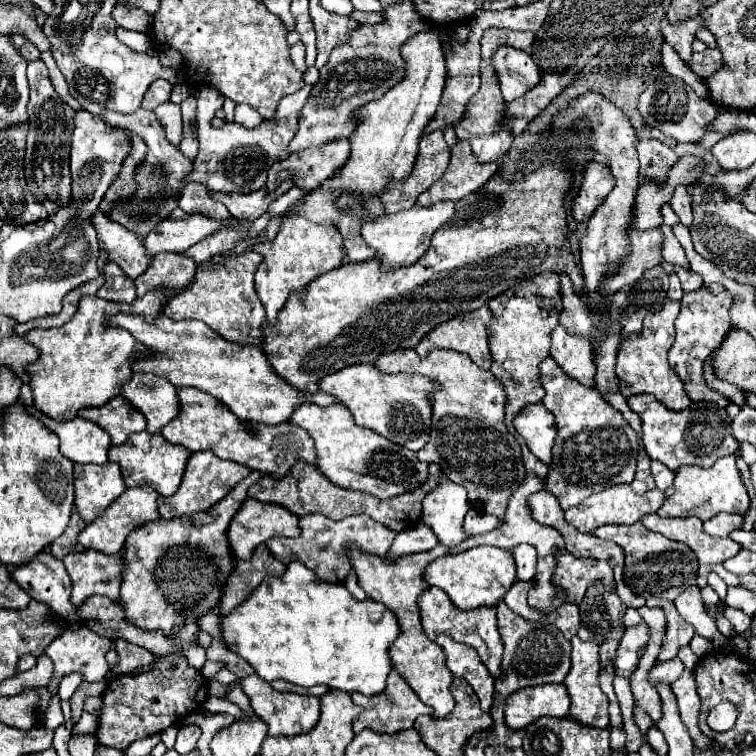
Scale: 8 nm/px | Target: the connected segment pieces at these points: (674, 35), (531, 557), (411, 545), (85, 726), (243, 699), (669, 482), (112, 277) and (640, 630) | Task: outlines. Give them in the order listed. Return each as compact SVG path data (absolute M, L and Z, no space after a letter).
M702 18L686 20L686 24L668 24L668 20L662 20L662 34L668 44L678 52L678 56L688 64L692 58L692 42L696 38L696 30L704 26Z
M520 544L512 550L516 560L516 580L528 582L536 574L536 550L530 544Z
M422 520L412 526L406 528L404 532L396 534L396 540L388 552L388 560L396 560L396 556L404 556L406 552L422 552L422 550L430 550L438 544L436 534L432 532L432 528L428 524L424 524Z
M82 712L82 718L74 724L74 734L96 734L98 718L94 718L88 712Z
M238 682L232 686L232 690L226 694L226 698L228 698L230 702L238 704L238 706L248 706L248 696L244 696L244 692L242 692L242 688L240 688Z
M652 460L652 476L656 480L656 488L664 492L664 496L672 496L674 492L674 472L668 470L662 462Z
M114 262L104 266L104 286L96 292L96 296L104 298L104 300L114 300L114 302L134 302L136 300L136 290L134 290L134 280L130 280L128 276L124 276L124 272L120 272L120 266L116 266Z
M646 622L626 628L614 660L614 668L618 676L630 680L630 676L638 668L638 660L642 658L648 640L650 640L650 628Z

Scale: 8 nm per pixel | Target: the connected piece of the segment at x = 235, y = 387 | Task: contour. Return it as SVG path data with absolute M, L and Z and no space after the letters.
M160 312L154 322L146 322L136 314L116 314L108 316L108 326L126 328L136 340L148 346L150 356L132 362L132 372L152 372L156 376L166 378L176 388L198 388L218 402L222 402L232 414L240 420L264 422L264 424L282 424L288 422L294 408L302 402L316 402L320 406L328 406L336 400L326 392L316 392L312 396L304 396L304 392L296 392L290 384L280 380L272 368L268 368L266 356L258 346L250 344L232 344L224 340L220 334L212 332L204 322L198 320L180 320L172 322L164 312Z

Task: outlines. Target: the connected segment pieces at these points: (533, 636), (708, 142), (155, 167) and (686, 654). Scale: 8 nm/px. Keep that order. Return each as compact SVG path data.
M500 600L496 604L496 616L498 616L498 630L500 638L504 644L504 658L502 658L502 676L496 680L494 690L498 696L494 696L494 704L490 708L492 716L492 728L480 732L479 738L483 734L486 736L488 744L496 746L506 746L506 748L516 748L522 744L522 736L516 736L514 730L504 726L504 700L512 690L520 690L524 686L536 686L536 684L548 684L548 682L564 682L564 676L570 670L570 642L564 638L564 634L554 626L546 622L528 622L516 614Z
M708 132L705 134L698 142L700 146L706 148L708 151L712 149L712 147L719 142L720 140L729 137L734 133L717 133L717 132Z
M138 108L134 114L126 114L126 116L124 114L116 114L116 112L106 112L102 118L104 118L104 122L118 124L118 126L124 126L124 128L136 132L146 142L146 146L148 146L148 156L146 156L144 164L140 164L140 168L138 168L134 198L128 204L126 202L116 204L114 212L110 214L112 220L120 222L128 230L134 230L142 238L146 238L148 232L160 220L164 220L164 216L168 216L170 210L174 210L178 206L176 194L178 194L180 186L184 184L188 172L192 170L192 162L172 142L168 142L166 132L164 132L160 120L156 118L156 114L152 110Z
M685 646L678 652L678 658L682 660L684 666L688 669L694 669L696 662L698 662L698 656L693 653L689 646Z

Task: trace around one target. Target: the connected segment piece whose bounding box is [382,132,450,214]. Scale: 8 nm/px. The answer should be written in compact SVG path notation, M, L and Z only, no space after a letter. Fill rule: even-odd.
M428 134L420 140L420 150L416 164L406 180L390 180L382 192L382 202L386 204L386 214L408 210L416 204L418 196L426 192L446 170L450 160L444 134Z

